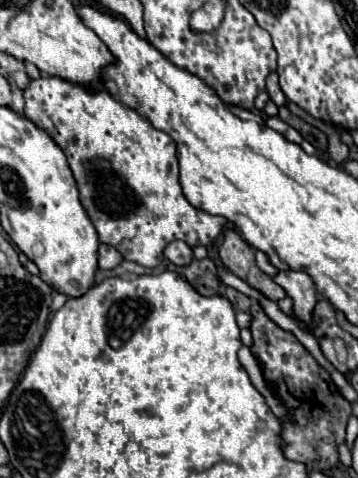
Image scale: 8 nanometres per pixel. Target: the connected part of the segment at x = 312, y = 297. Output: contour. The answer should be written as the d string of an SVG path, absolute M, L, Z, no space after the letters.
M280 271L274 281L284 287L284 291L292 297L294 307L294 319L306 323L306 327L312 327L312 311L316 307L316 285L310 275L304 271Z

